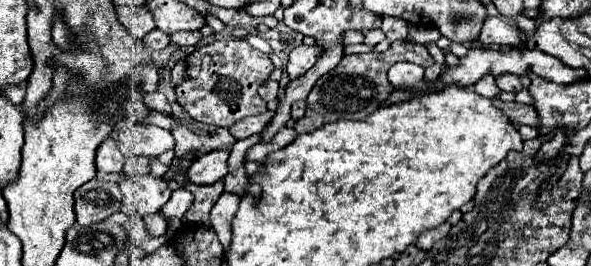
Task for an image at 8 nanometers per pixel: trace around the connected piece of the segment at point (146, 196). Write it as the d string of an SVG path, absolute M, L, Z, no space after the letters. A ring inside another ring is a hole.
M125 176L119 186L125 190L123 206L141 216L157 214L171 198L169 184L153 176Z

